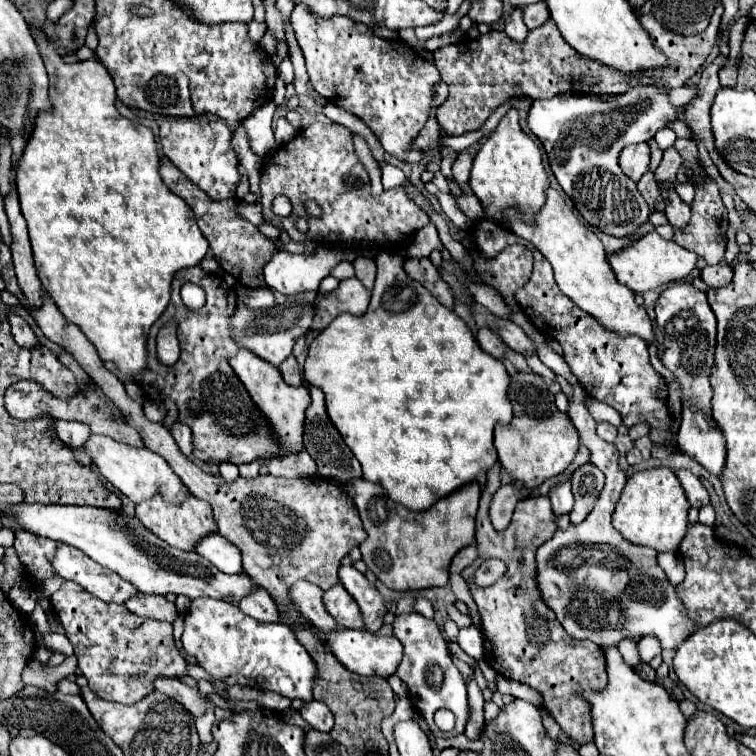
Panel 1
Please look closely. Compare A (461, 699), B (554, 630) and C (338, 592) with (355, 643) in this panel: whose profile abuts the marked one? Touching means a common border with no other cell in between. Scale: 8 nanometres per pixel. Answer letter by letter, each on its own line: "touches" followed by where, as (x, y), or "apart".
A: touches (402, 649)
B: apart
C: touches (352, 628)

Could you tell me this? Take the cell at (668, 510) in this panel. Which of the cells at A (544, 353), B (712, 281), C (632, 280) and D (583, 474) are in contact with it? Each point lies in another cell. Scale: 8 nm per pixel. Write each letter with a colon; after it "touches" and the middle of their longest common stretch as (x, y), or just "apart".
A: touches (620, 533)
B: apart
C: apart
D: apart

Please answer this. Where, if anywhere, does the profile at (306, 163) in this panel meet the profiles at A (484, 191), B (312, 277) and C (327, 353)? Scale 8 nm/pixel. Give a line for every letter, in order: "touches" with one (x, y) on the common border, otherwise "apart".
A: apart
B: touches (336, 248)
C: touches (387, 250)

